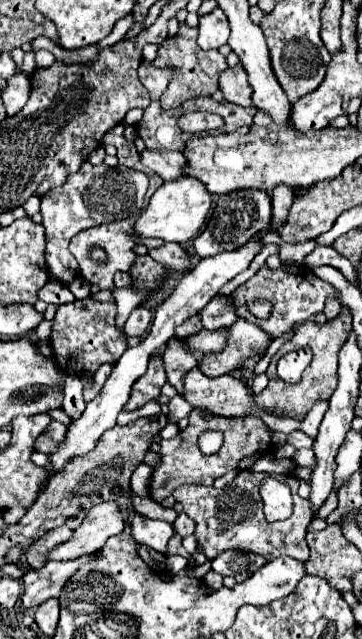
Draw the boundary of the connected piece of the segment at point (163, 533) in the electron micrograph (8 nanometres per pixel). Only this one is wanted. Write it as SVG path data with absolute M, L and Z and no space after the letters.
M135 515L131 521L131 529L133 529L133 537L139 543L145 543L147 547L151 547L163 555L167 553L167 543L173 537L173 527L169 523Z

